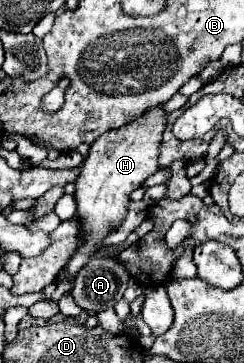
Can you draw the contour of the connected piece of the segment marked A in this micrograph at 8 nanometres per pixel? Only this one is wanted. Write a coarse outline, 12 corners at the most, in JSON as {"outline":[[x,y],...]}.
{"outline":[[94,258],[74,280],[74,302],[114,308],[130,276],[118,260]]}

